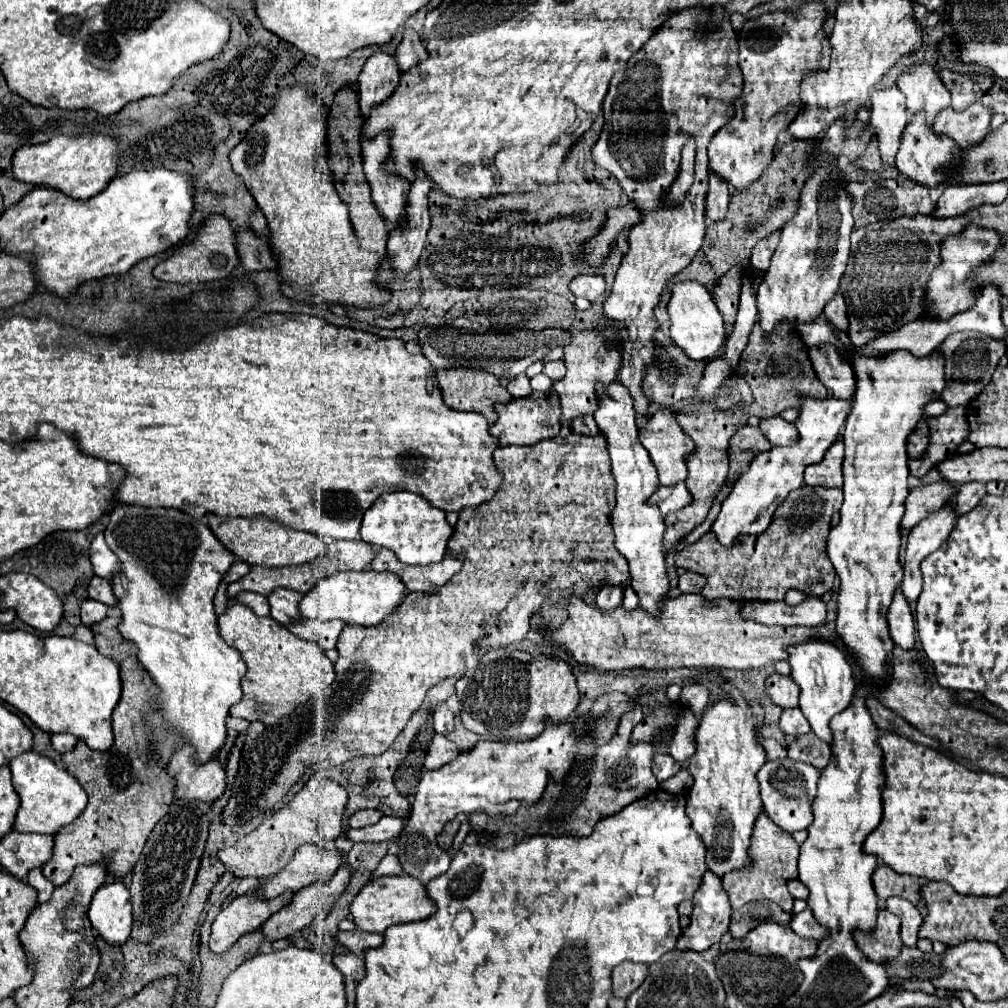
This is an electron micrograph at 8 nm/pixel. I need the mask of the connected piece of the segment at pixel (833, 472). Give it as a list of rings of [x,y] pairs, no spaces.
[[[833,444],[819,464],[805,468],[807,486],[841,486],[843,484],[843,446]]]

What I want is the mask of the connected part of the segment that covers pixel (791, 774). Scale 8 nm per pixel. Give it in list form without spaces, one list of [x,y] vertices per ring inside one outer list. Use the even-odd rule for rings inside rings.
[[[789,758],[775,760],[763,764],[763,768],[757,772],[757,780],[761,784],[761,800],[763,800],[763,810],[765,814],[781,826],[785,832],[793,834],[797,830],[807,830],[809,824],[813,822],[813,800],[817,796],[817,780],[819,772],[803,762],[795,762]],[[797,782],[797,786],[789,786]]]

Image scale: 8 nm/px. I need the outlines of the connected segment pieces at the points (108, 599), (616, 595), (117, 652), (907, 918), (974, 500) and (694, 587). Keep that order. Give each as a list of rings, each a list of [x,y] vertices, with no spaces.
[[[95,576],[91,580],[91,584],[89,584],[89,598],[97,600],[97,602],[103,602],[107,606],[117,606],[117,598],[113,594],[111,582],[109,580],[101,580],[99,576]]]
[[[607,584],[597,594],[597,608],[599,610],[615,610],[617,606],[621,606],[621,600],[623,600],[623,588]]]
[[[107,616],[105,620],[101,620],[101,624],[93,624],[93,634],[95,634],[95,646],[101,654],[113,658],[115,662],[119,662],[119,668],[125,666],[125,662],[131,658],[131,645],[133,643],[126,641],[119,632],[119,616]]]
[[[893,896],[893,898],[885,900],[885,910],[893,912],[895,916],[899,916],[903,944],[907,948],[913,948],[917,944],[917,932],[919,932],[919,926],[923,922],[919,910],[909,900],[903,900],[899,896]]]
[[[969,482],[969,484],[963,484],[959,488],[959,494],[957,494],[957,514],[965,514],[969,512],[973,506],[977,506],[981,502],[981,498],[987,494],[985,490],[985,484],[977,484],[977,482]]]
[[[685,572],[683,576],[679,576],[679,590],[681,592],[701,592],[705,582],[707,582],[705,576],[697,572]]]

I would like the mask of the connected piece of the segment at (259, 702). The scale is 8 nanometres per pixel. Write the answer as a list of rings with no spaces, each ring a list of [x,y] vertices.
[[[233,602],[227,612],[219,616],[219,634],[229,646],[241,652],[247,664],[247,674],[241,680],[243,698],[231,708],[231,716],[273,724],[277,718],[293,712],[299,704],[305,704],[321,682],[335,680],[333,664],[317,642],[297,638],[271,616],[257,616],[245,604]]]

